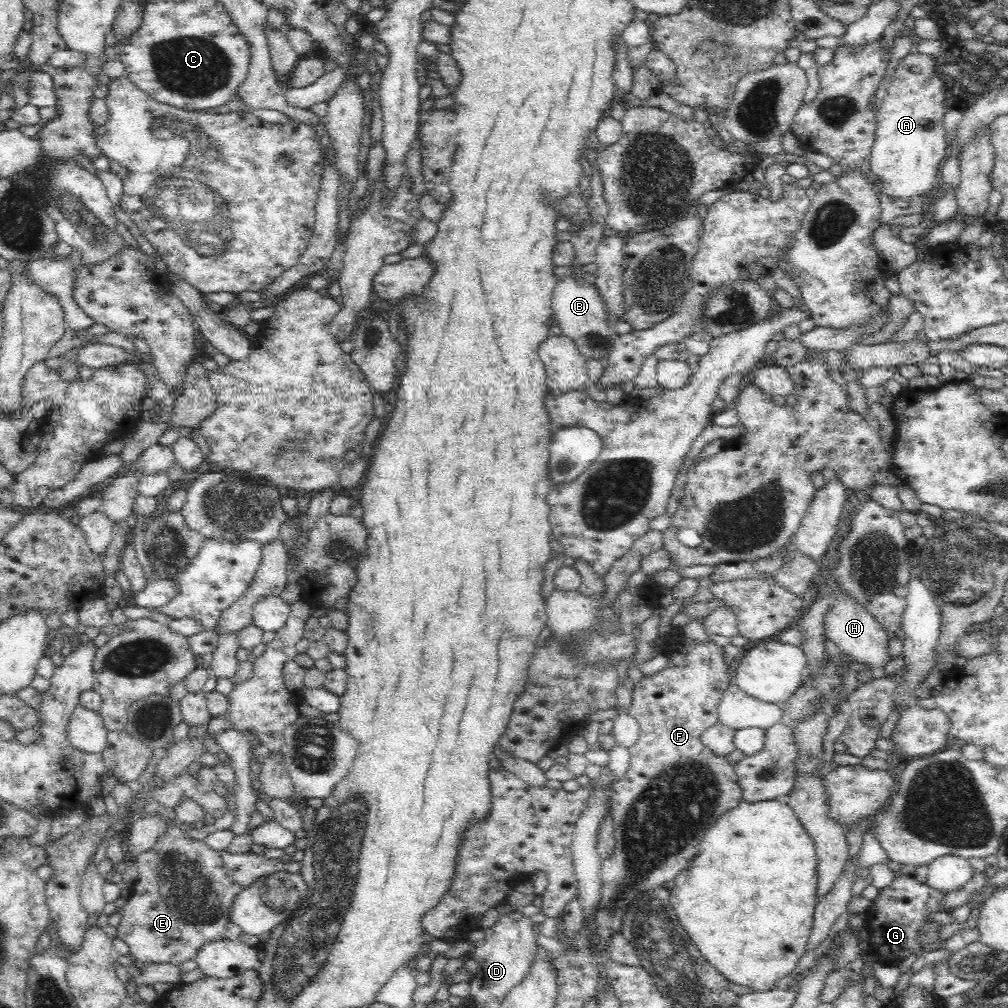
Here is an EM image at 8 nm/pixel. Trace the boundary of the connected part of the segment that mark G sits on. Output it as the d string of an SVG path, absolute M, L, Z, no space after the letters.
M893 872L895 878L892 884L880 890L880 894L872 900L872 904L865 914L866 928L869 934L869 952L874 954L877 960L896 966L906 960L912 952L916 958L922 954L923 945L918 943L918 932L933 919L929 917L931 912L940 911L939 902L946 892L934 891L926 882L921 883L914 876L901 872Z

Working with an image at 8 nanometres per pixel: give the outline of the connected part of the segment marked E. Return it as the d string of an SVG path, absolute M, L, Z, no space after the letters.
M172 828L158 840L152 850L139 854L132 860L138 867L139 877L132 884L130 896L119 911L121 918L117 926L117 938L128 944L128 958L146 965L170 963L176 966L185 960L194 959L204 944L224 939L235 896L260 877L284 871L285 865L280 859L266 858L252 851L231 853L228 849L212 850L204 841L186 837L186 832L179 828Z

